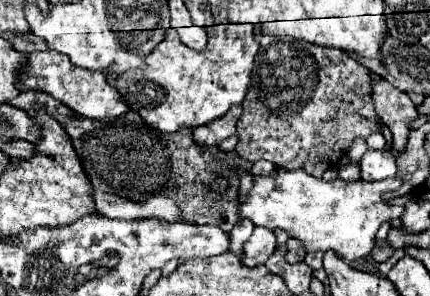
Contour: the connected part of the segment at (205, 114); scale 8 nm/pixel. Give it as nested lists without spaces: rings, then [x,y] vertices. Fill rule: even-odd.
[[[216,24],[206,28],[206,32],[208,48],[204,52],[194,52],[184,46],[178,32],[170,28],[166,40],[154,48],[150,58],[146,58],[144,70],[132,70],[130,74],[110,78],[110,84],[126,98],[126,104],[152,128],[174,134],[182,128],[210,124],[212,120],[222,118],[232,106],[242,106],[252,84],[250,72],[258,54],[254,26]]]

